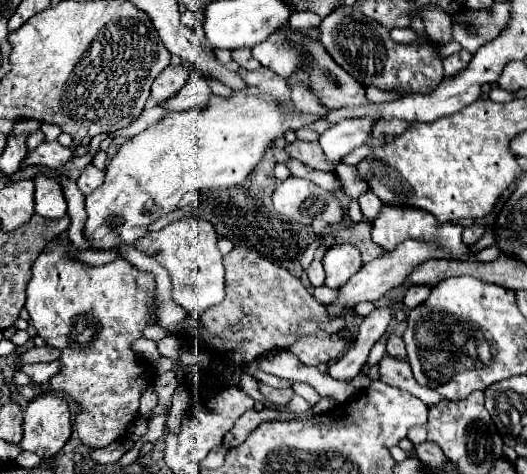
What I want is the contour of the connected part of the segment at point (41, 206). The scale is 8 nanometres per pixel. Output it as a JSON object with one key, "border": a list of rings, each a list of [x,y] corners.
{"border":[[[35,177],[35,213],[45,219],[61,219],[67,211],[63,191],[49,177]]]}

